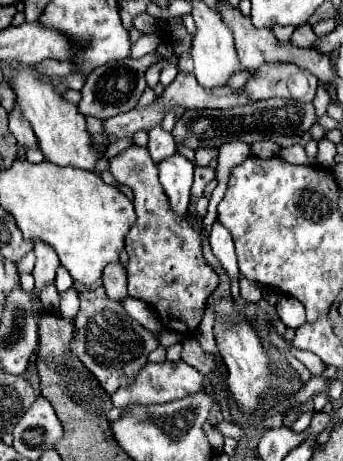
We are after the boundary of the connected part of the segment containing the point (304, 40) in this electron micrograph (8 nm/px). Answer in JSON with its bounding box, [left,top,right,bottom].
[291,24,317,48]

